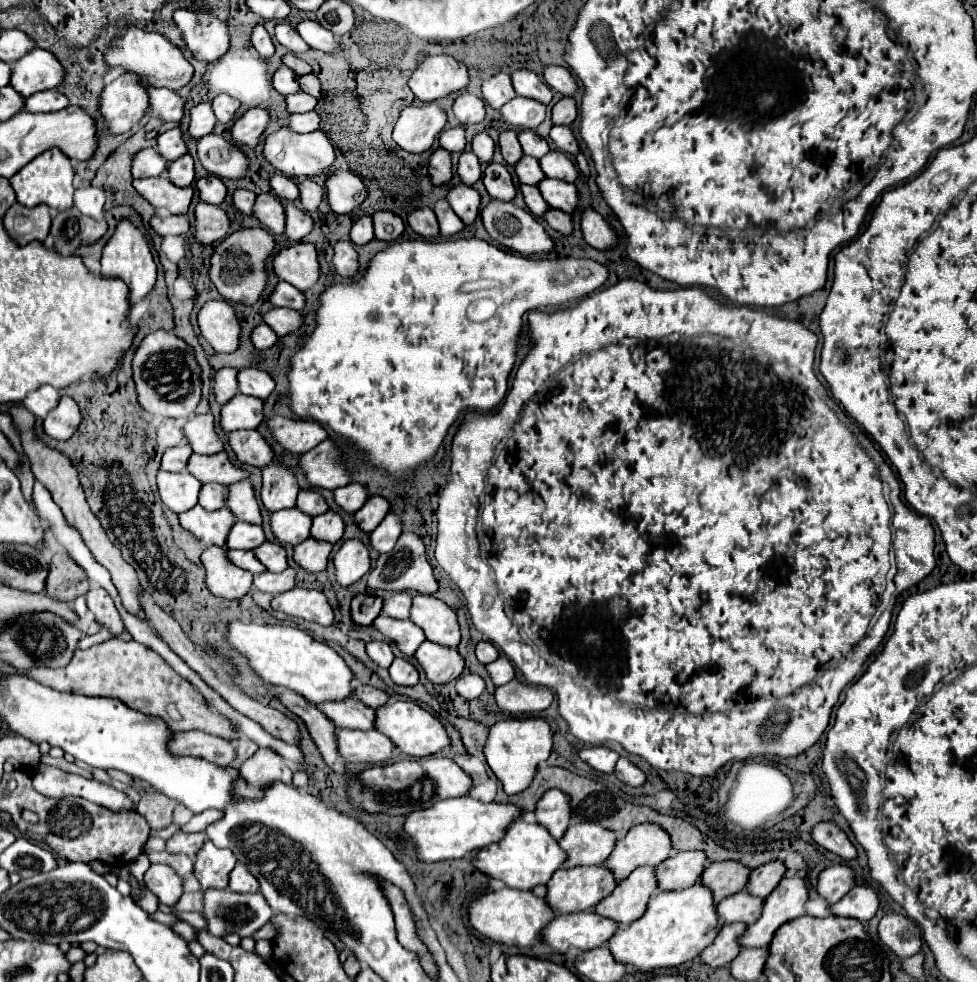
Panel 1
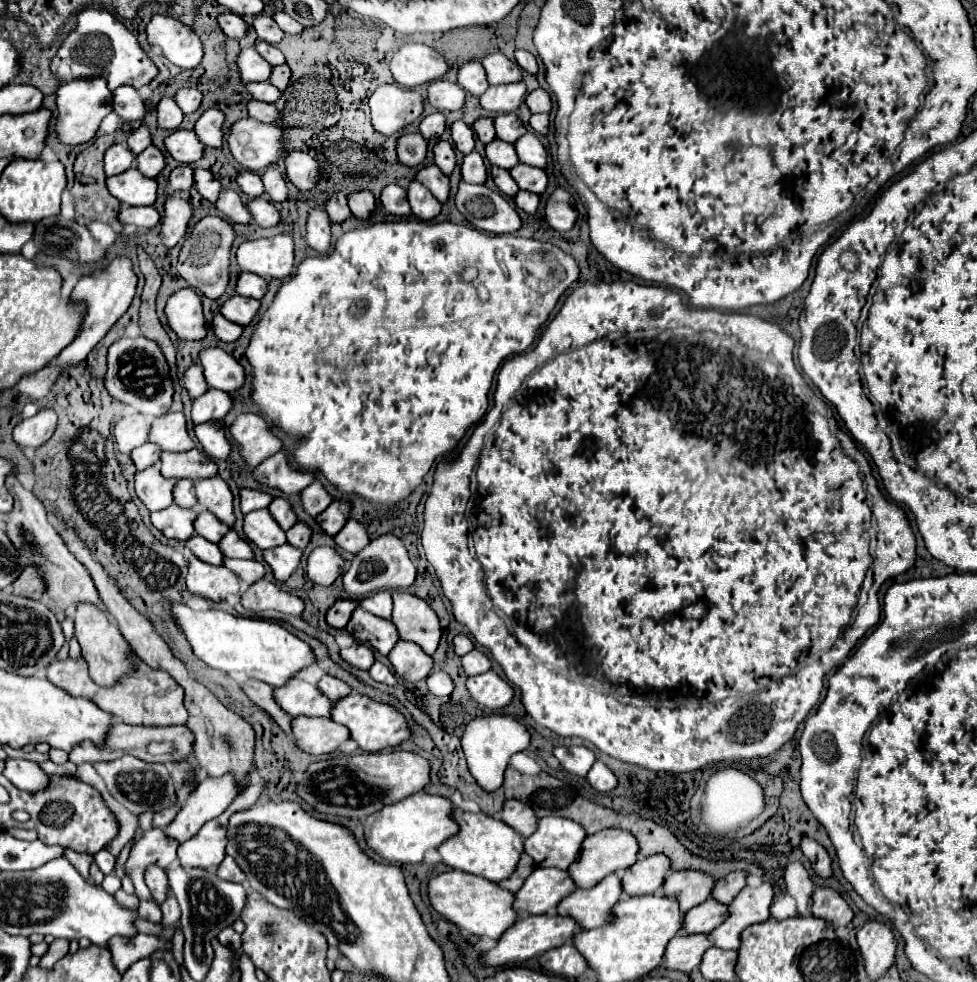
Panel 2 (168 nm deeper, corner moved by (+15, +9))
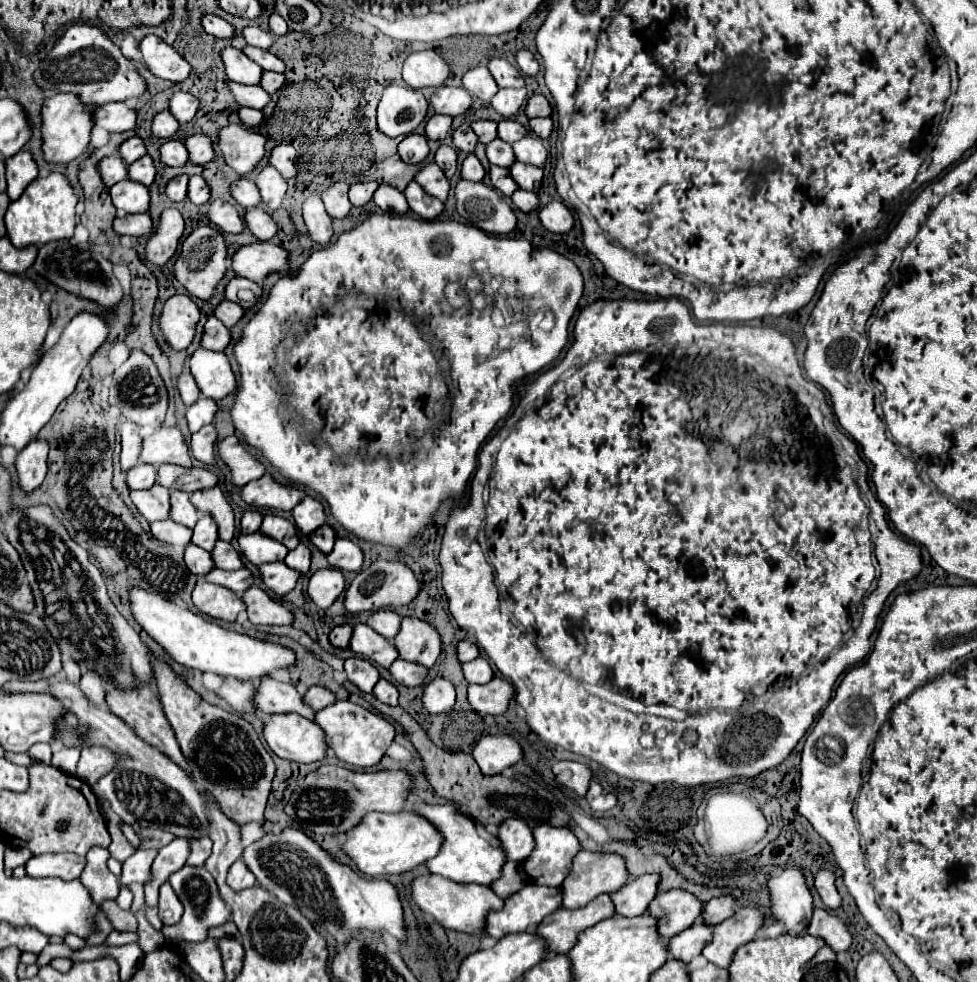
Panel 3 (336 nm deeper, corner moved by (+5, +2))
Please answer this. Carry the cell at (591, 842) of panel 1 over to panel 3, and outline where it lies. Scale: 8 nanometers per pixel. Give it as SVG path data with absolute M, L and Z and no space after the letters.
M542 824L534 828L536 848L522 862L526 874L530 872L532 882L544 886L560 886L570 872L574 856L582 850L580 840L570 828L556 828Z

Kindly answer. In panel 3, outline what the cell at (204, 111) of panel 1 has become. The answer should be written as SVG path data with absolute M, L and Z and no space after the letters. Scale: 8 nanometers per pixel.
M164 110L164 112L158 112L156 116L154 116L154 122L152 122L152 132L154 132L154 136L158 136L158 138L172 138L176 132L178 132L178 128L180 128L180 122L174 118L174 114L170 114L168 110Z

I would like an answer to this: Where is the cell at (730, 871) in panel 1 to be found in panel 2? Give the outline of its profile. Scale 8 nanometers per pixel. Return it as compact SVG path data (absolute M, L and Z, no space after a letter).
M670 871L662 885L662 895L674 897L680 911L686 913L692 907L704 903L712 893L714 881L702 871Z

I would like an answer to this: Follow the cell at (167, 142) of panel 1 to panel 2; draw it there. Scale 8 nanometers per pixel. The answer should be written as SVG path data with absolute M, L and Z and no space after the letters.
M140 125L138 129L134 129L134 131L130 133L130 137L128 137L128 149L130 149L134 155L138 155L140 151L144 151L144 149L150 147L150 145L152 145L152 139L150 139L150 131L148 131L146 125Z

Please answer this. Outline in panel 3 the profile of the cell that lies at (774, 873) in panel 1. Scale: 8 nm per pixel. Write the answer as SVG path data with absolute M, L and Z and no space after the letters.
M724 894L724 896L718 896L718 898L712 898L706 906L704 906L704 912L702 912L702 920L710 926L716 926L720 922L724 922L726 918L734 916L736 914L736 908L738 908L738 902L732 894Z

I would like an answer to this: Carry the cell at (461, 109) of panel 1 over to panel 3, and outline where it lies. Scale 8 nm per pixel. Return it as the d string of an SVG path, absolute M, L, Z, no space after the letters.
M450 86L438 88L432 94L430 102L438 114L448 114L448 116L460 116L472 104L470 94L464 88L450 88Z

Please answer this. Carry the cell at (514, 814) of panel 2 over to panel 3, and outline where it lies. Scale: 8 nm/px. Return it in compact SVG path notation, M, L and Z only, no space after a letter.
M510 818L502 822L498 838L502 842L508 860L524 862L534 850L534 834L530 826L526 826L526 822L522 822L520 818Z

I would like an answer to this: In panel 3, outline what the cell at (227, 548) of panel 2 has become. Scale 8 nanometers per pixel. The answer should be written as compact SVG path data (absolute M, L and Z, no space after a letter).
M222 540L216 542L216 546L212 550L212 558L214 558L216 568L222 568L222 570L240 570L240 568L244 568L244 562L242 562L240 554L234 550L234 546L228 544L228 542L222 542Z

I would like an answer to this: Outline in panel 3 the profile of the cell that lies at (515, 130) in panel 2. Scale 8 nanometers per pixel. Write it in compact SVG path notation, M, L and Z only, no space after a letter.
M516 120L498 122L498 138L500 140L504 140L508 144L514 144L514 142L518 142L524 136L528 136L528 130L520 122L516 122Z

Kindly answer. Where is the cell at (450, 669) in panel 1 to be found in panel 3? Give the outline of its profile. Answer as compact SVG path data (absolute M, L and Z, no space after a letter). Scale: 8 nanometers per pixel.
M402 658L394 660L394 664L390 666L390 672L392 672L392 676L396 678L398 684L404 684L408 688L424 686L426 684L426 676L428 676L426 666L418 666L416 662L406 662Z

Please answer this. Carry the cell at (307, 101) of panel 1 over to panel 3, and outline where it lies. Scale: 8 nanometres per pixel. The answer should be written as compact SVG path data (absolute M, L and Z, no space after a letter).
M230 82L230 90L240 106L264 110L266 104L270 102L270 94L266 94L266 90L260 90L260 86L242 86L236 82Z

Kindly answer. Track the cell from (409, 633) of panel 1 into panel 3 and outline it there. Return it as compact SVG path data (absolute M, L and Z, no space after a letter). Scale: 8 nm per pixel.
M356 624L352 638L350 638L350 648L362 656L372 660L374 664L380 664L384 668L388 668L396 658L398 652L394 650L392 642L386 638L380 638L376 630L370 630L370 626L366 624Z

